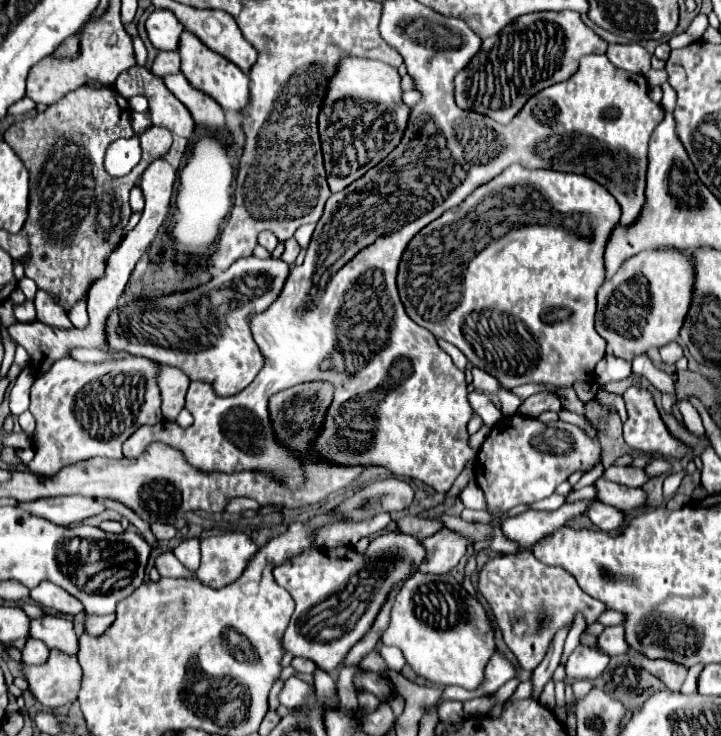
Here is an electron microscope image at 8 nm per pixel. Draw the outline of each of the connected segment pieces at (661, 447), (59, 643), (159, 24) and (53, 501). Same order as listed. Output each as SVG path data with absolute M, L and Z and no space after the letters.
M632 386L624 393L624 402L626 402L626 410L628 410L628 420L624 424L624 440L632 450L644 452L644 454L654 454L666 460L680 460L684 456L688 456L692 452L692 448L684 446L684 442L680 442L676 436L670 434L670 430L666 428L652 394L645 388Z
M44 616L42 620L32 620L30 636L42 640L48 648L58 648L68 656L78 656L78 636L74 624L66 618Z
M154 10L146 20L146 32L154 48L164 52L176 52L180 46L180 36L184 32L182 24L168 10Z
M58 496L58 498L40 498L34 502L18 502L20 508L32 512L34 516L46 518L60 526L80 524L84 518L96 516L104 510L100 500L90 500L84 496Z

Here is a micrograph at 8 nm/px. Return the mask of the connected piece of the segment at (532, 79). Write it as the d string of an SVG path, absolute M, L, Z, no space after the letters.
M564 10L564 12L534 12L534 14L524 14L520 18L516 18L514 22L510 22L500 34L486 38L482 42L480 52L474 56L474 60L462 70L458 72L454 86L456 86L456 104L460 108L468 108L468 110L476 110L480 114L490 116L496 122L510 122L518 110L526 104L526 100L530 96L534 96L536 92L544 90L546 86L552 86L556 82L564 82L568 80L576 70L578 70L578 62L582 56L588 54L604 54L608 48L608 44L592 30L588 28L578 12L572 10Z

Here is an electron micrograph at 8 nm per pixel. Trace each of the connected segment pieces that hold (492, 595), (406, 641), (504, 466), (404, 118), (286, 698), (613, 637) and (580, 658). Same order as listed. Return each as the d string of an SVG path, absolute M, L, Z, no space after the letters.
M530 550L488 560L478 572L478 592L492 610L506 646L528 672L542 662L556 632L572 626L578 614L584 616L586 624L594 624L598 622L600 614L606 612L604 604L588 596L572 574L568 574L564 568L542 564L536 560L536 556L532 556Z
M414 574L396 596L390 626L382 634L382 642L400 648L410 668L426 680L442 686L454 684L466 690L478 690L484 682L484 668L496 652L496 626L486 614L484 604L470 596L470 592L450 574Z
M514 414L502 418L484 440L476 460L476 482L486 496L488 510L504 512L518 504L532 504L548 498L574 470L590 470L598 460L598 440L588 438L578 426L562 420L544 424Z
M348 56L340 61L320 112L320 138L328 184L338 192L382 162L402 140L410 120L410 106L402 102L400 74L394 66Z
M288 678L288 680L284 682L284 688L282 688L280 696L278 696L281 706L294 708L296 704L300 704L300 700L304 700L304 698L308 696L310 688L312 688L310 684L302 682L302 680L298 680L298 678Z
M608 626L600 636L600 648L608 654L608 656L620 656L624 652L628 652L628 644L624 640L624 626Z
M578 646L566 662L566 684L574 680L594 680L602 674L602 670L608 666L608 656L604 652L598 652L594 648Z

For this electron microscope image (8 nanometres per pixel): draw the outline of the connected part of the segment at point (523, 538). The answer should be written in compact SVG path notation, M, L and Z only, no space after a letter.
M576 500L566 502L554 512L540 512L540 510L528 510L518 516L508 518L502 524L502 532L520 544L520 548L532 548L534 542L540 538L552 534L556 528L564 526L570 518L582 516L596 500Z

